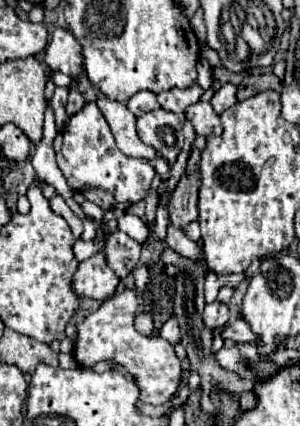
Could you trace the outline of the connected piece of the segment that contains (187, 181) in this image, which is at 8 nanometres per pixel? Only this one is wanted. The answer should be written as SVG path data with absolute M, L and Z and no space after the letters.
M192 149L188 167L182 173L174 193L170 195L168 211L170 221L176 227L186 227L192 221L198 221L198 189L200 189L200 151Z

